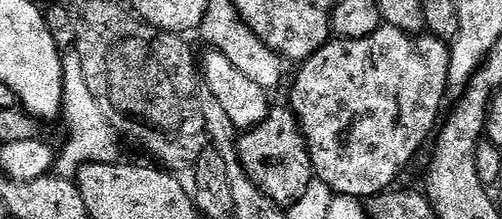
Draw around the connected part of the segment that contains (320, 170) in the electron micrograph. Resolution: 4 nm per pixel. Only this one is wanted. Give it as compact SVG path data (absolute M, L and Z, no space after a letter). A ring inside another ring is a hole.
M381 26L366 38L333 39L321 46L309 60L303 61L299 68L296 93L290 107L308 141L315 179L338 196L367 198L391 189L397 183L395 180L400 171L419 154L428 135L430 140L437 131L440 107L444 104L444 95L450 92L449 45L431 34L413 34L387 26Z

